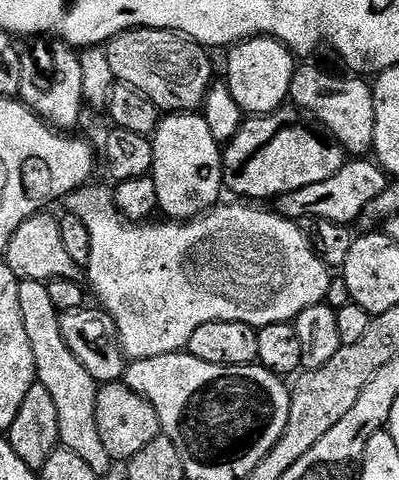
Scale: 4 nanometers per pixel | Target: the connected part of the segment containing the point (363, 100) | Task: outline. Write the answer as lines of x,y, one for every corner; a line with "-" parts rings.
299,66
294,73
290,86
290,99
293,106
305,109
321,126
330,132
331,137
340,144
342,150
350,157
366,157
374,150
374,134
376,133
376,109
374,108
374,93
371,84
362,77
346,77
329,75
322,67

